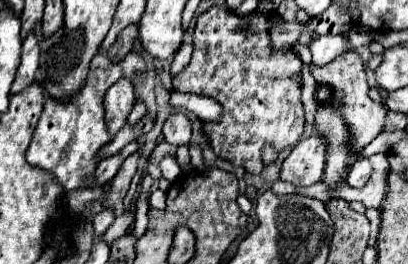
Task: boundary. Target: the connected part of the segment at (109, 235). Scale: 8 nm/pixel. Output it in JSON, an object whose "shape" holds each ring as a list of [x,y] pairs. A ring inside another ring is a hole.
{"shape":[[[128,209],[126,213],[122,213],[122,215],[120,215],[112,225],[110,225],[110,229],[104,233],[104,239],[106,239],[108,243],[112,243],[112,241],[116,241],[118,237],[126,235],[128,227],[132,225],[132,221],[134,221],[134,211]]]}

